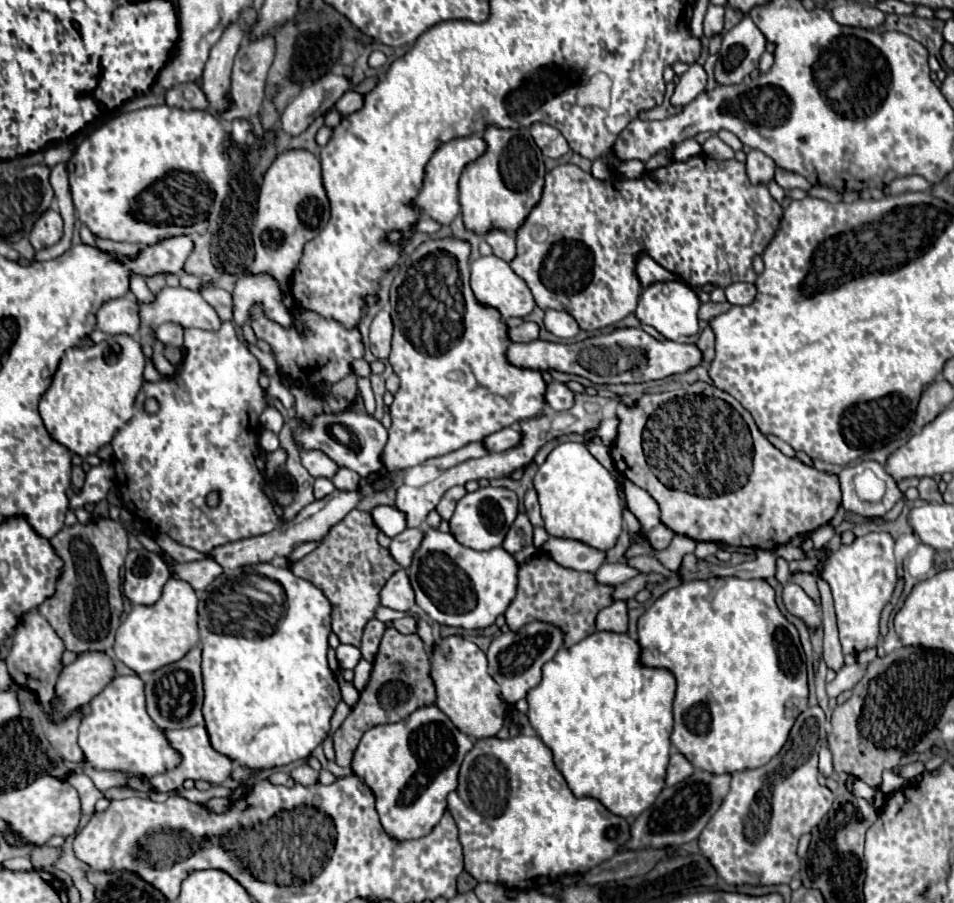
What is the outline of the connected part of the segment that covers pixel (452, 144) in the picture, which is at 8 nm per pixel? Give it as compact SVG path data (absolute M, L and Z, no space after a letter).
M480 135L452 139L452 141L444 143L442 147L438 147L434 157L430 157L430 161L426 165L426 175L424 175L424 183L420 187L420 193L410 201L412 209L416 209L422 217L434 219L440 225L450 225L454 221L454 217L460 213L458 200L460 173L466 167L466 163L474 161L484 151L486 151L486 143L484 143L484 139Z

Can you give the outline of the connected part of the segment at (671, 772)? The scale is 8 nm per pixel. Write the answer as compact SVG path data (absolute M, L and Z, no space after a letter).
M672 751L668 773L666 773L666 785L676 785L676 783L684 781L686 777L692 775L692 771L694 771L694 767L690 767L690 763L686 763L686 757L678 755L678 751Z

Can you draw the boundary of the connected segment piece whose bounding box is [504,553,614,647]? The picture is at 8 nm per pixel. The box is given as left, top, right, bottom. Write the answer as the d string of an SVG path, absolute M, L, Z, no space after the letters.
M536 553L528 563L518 569L518 585L516 597L508 605L504 617L510 631L522 629L530 621L548 621L556 627L562 627L566 635L566 647L582 641L586 635L596 631L594 619L602 607L612 603L614 587L596 583L592 573L578 573L572 569L564 569L554 563L546 553Z

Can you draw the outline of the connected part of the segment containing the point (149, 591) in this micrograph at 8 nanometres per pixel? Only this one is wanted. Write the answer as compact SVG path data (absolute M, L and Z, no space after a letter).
M146 549L128 553L122 589L132 605L154 605L168 579L170 569L156 553Z

